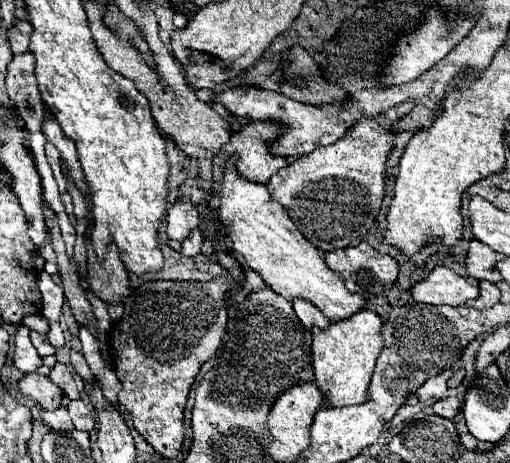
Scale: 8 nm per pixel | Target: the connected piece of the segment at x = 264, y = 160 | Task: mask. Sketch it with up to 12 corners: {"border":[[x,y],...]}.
{"border":[[246,124],[224,144],[216,160],[216,180],[228,156],[238,156],[244,178],[268,182],[276,160],[266,140],[278,124]]}

